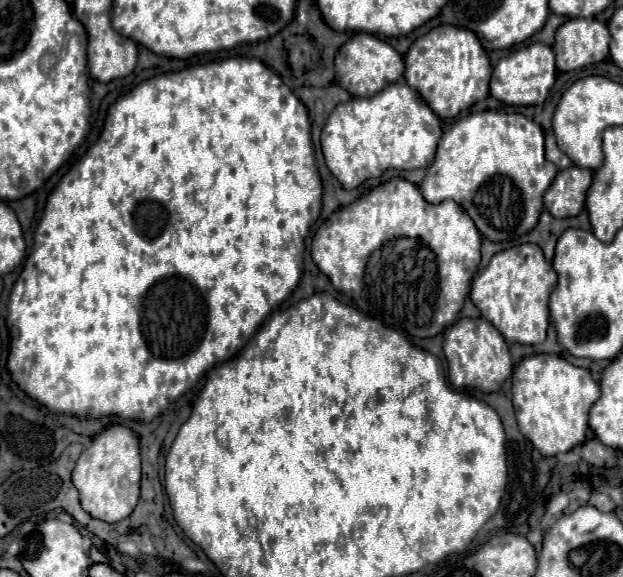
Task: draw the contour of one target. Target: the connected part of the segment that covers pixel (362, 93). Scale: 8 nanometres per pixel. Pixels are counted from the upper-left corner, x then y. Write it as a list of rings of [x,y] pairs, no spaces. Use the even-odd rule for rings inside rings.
[[[356,33],[350,37],[348,43],[344,43],[334,59],[334,69],[336,69],[336,81],[340,87],[344,87],[350,95],[354,97],[372,97],[384,85],[390,85],[398,81],[404,73],[404,59],[398,55],[398,51],[382,41],[376,35],[370,33]]]

